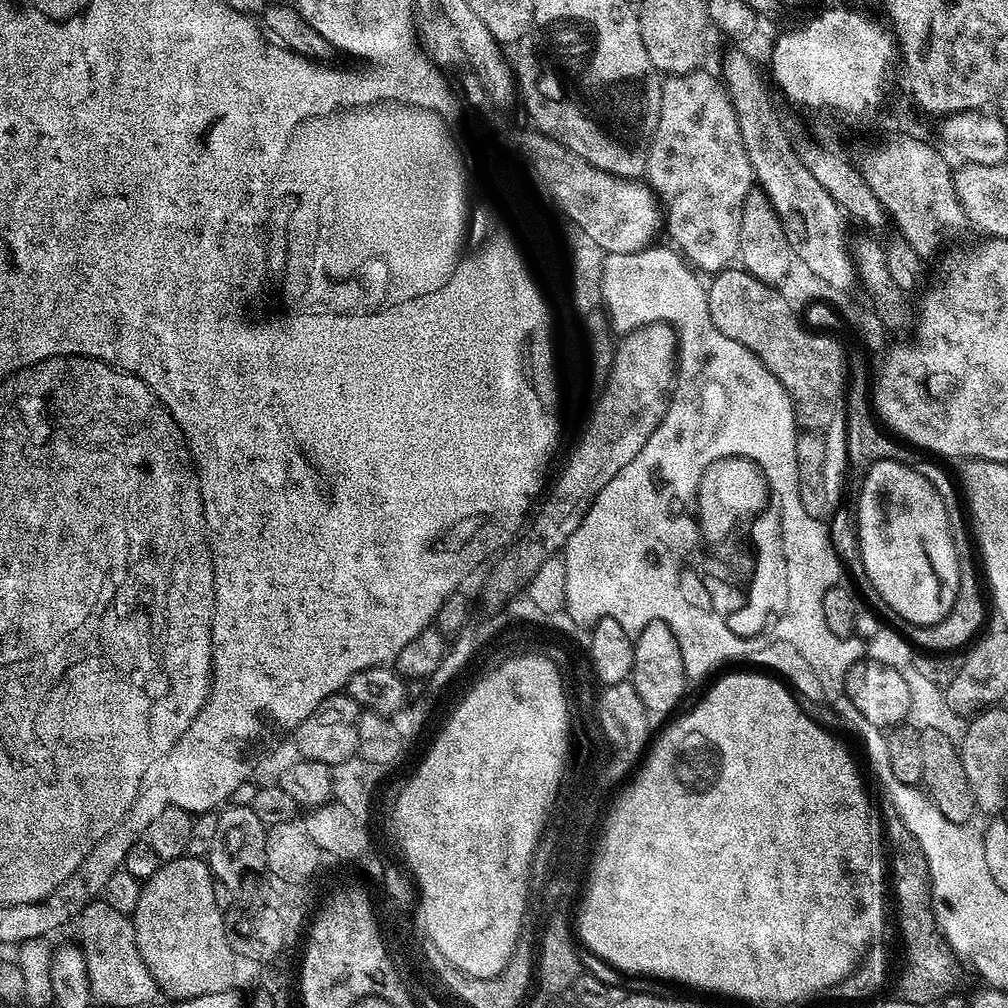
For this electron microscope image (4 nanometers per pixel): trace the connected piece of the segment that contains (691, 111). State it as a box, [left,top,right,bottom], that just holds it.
[646,70,754,274]

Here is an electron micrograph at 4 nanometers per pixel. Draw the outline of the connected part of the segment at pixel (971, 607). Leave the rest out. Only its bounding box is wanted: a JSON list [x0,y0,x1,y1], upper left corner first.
[826,510,986,654]

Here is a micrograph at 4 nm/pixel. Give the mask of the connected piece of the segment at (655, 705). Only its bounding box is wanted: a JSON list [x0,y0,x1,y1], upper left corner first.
[631,620,690,716]

